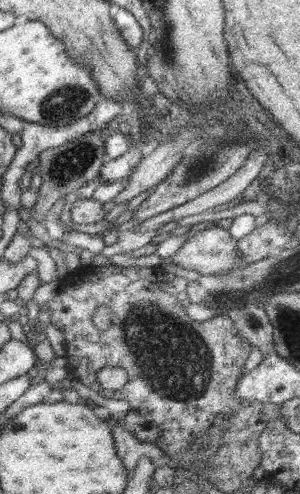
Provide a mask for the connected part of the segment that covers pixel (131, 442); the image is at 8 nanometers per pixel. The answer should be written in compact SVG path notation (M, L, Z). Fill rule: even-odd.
M119 421L117 423L120 424L122 427L116 427L111 430L116 448L115 453L123 460L124 466L128 470L128 477L130 477L130 474L135 471L139 460L144 456L146 458L151 458L151 461L153 462L153 464L155 464L156 467L164 466L165 464L167 464L168 466L177 466L177 464L171 459L171 457L169 457L162 449L157 448L154 444L151 444L150 442L141 443L135 438L135 436L124 429L124 422Z

